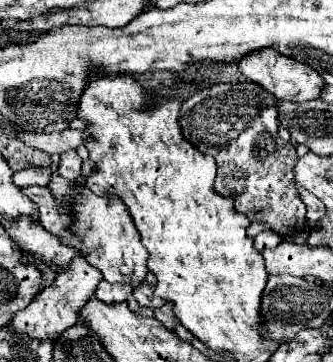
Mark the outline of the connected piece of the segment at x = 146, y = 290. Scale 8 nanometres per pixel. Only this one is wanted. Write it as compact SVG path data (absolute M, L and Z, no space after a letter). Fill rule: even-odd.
M150 273L146 275L146 279L142 281L142 287L138 287L138 291L134 291L134 299L146 309L158 309L164 305L162 299L154 297L154 275L150 275ZM158 301L160 301L160 305L158 305Z

